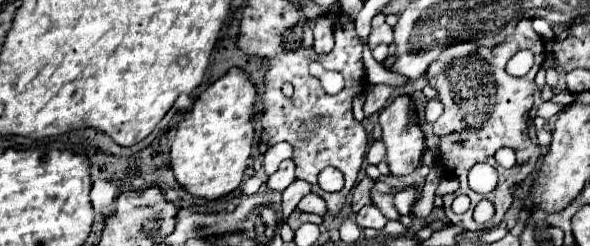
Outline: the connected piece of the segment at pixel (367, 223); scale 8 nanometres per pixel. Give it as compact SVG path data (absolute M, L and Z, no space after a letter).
M376 204L364 206L358 214L356 214L356 224L360 228L382 228L386 224L386 216L380 212L380 208Z

